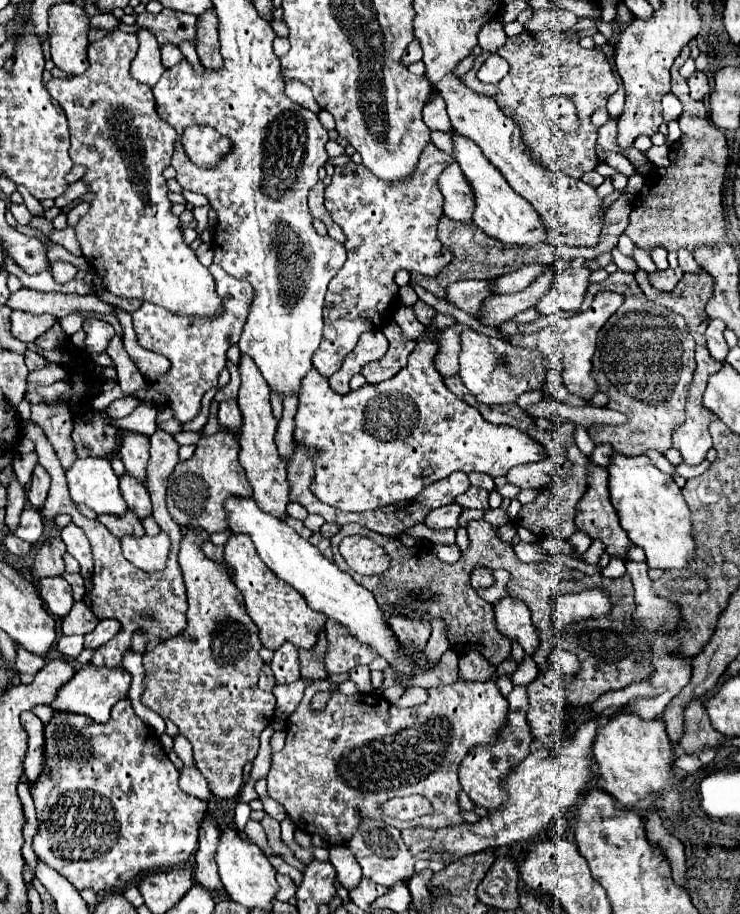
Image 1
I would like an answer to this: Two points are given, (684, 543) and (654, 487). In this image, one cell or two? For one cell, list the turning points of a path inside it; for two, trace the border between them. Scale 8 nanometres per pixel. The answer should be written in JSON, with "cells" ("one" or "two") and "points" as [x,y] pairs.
{"cells":"one","points":[[678,543]]}

